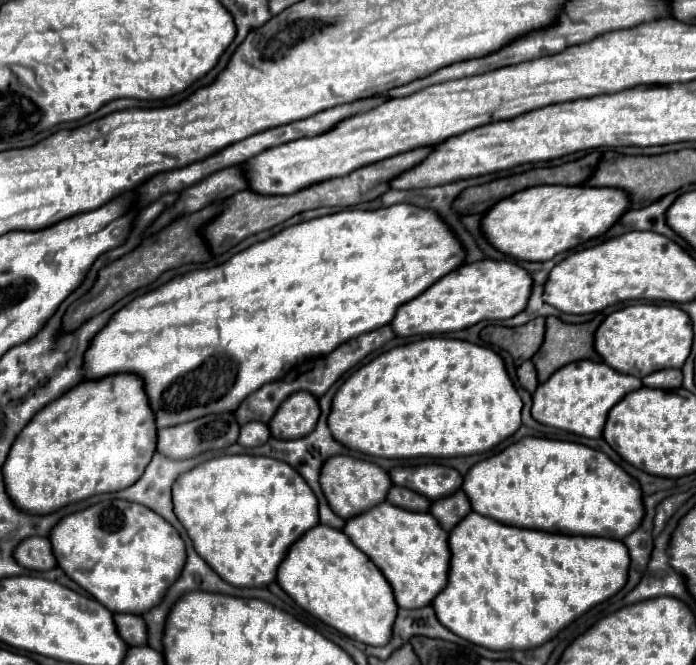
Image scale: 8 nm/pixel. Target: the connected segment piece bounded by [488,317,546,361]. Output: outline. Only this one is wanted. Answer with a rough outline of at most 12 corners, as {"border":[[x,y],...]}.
{"border":[[544,317],[520,327],[494,327],[488,339],[516,361],[544,341]]}

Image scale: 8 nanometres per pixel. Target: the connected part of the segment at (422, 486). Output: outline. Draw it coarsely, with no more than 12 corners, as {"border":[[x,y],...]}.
{"border":[[444,465],[394,467],[392,483],[430,501],[462,487]]}

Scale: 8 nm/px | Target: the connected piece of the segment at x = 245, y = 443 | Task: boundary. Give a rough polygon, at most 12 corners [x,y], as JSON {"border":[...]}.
{"border":[[262,421],[242,425],[238,443],[258,447],[270,439],[270,427]]}

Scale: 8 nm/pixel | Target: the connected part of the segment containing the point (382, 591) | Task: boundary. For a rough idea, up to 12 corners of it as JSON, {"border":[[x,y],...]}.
{"border":[[316,525],[276,581],[304,611],[366,645],[398,613],[380,569]]}

